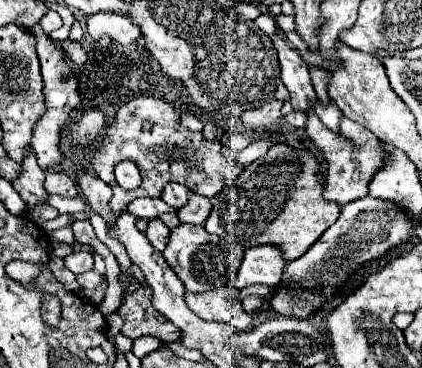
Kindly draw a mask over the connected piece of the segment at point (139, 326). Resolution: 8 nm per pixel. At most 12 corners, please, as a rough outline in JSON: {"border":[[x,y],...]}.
{"border":[[142,284],[124,292],[116,312],[122,334],[132,340],[154,336],[180,340],[178,326],[152,306]]}

